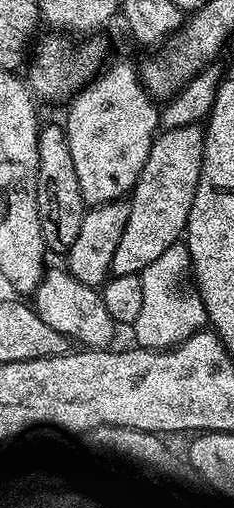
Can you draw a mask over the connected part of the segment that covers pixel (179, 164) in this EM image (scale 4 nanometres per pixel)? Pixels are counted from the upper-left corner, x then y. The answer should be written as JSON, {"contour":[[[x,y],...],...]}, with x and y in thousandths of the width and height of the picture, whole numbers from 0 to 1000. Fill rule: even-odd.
{"contour":[[[850,242],[752,254],[697,254],[667,268],[658,281],[645,283],[637,313],[620,313],[620,329],[603,329],[603,344],[551,388],[560,406],[551,439],[534,439],[534,463],[517,463],[517,478],[500,478],[500,494],[483,498],[479,539],[603,541],[620,526],[662,516],[718,486],[769,480],[799,447],[808,415],[825,407],[825,384],[842,384],[842,360],[859,352],[872,268],[872,248]]]}

